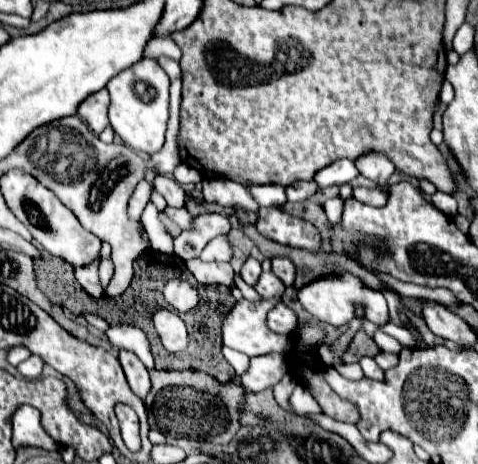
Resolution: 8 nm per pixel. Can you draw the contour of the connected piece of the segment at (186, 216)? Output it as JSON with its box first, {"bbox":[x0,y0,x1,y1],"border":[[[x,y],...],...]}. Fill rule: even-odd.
{"bbox":[165,208,193,230],"border":[[[165,208],[165,214],[183,230],[189,230],[193,224],[193,216],[185,208]]]}

